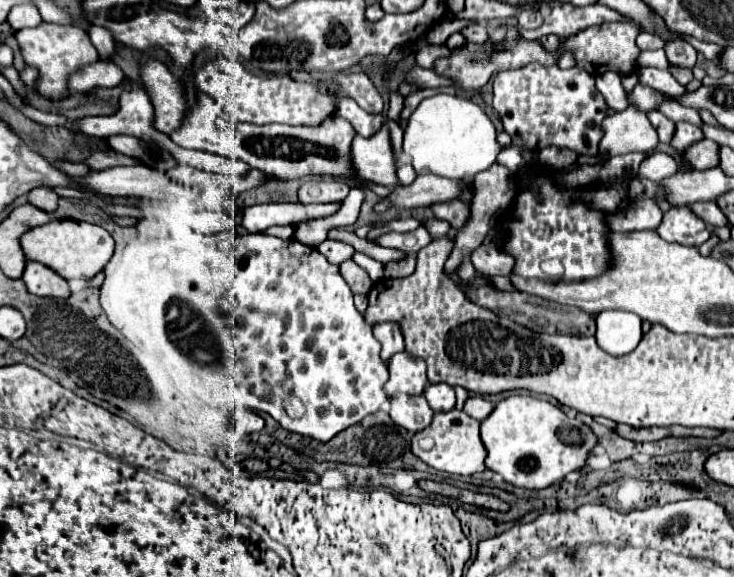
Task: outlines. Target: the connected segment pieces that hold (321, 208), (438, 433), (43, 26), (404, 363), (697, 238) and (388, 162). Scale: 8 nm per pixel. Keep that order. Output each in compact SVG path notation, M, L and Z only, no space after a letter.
M262 203L244 207L242 211L242 227L250 233L266 231L274 225L300 225L304 221L330 217L340 209L342 203Z
M460 409L434 413L430 427L424 427L412 437L412 453L436 471L446 471L452 475L474 475L484 471L486 449L480 441L480 423Z
M40 23L38 27L20 29L16 33L16 41L26 65L38 71L36 89L44 97L64 97L68 95L68 77L80 71L86 65L98 61L98 51L90 43L90 37L80 27L64 27L54 23Z
M406 351L390 357L388 371L390 379L384 385L388 395L394 395L396 391L402 391L406 395L420 395L428 383L426 363L422 363L422 359L406 355Z
M672 207L670 211L666 211L656 231L662 239L676 241L680 245L698 247L710 239L708 225L702 219L698 219L688 207Z
M382 125L370 139L362 139L362 135L354 135L354 143L350 145L350 159L354 167L354 175L368 183L378 185L396 185L396 159L390 147L388 127Z

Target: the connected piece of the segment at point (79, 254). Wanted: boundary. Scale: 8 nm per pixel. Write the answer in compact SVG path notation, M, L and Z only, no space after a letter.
M54 219L46 225L34 227L22 235L20 243L22 243L22 249L26 251L26 259L40 261L46 267L56 269L56 273L62 275L64 279L94 277L98 271L106 267L114 251L114 239L104 227L72 221L72 219Z

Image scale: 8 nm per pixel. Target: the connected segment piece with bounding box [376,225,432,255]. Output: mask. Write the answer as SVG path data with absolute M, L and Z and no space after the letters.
M420 225L418 229L414 231L408 231L408 233L386 233L382 237L376 239L378 245L382 247L396 247L396 249L402 249L406 251L408 255L416 255L416 251L424 245L428 245L432 239L428 235L428 231Z

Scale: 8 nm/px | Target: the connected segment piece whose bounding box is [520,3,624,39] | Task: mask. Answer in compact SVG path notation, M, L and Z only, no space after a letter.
M594 3L594 5L588 5L588 7L556 5L546 15L544 25L540 29L534 29L534 31L520 29L520 35L524 39L540 39L542 35L554 33L560 39L564 39L564 37L568 37L576 31L582 31L582 29L588 29L592 25L602 25L602 23L618 21L618 19L624 19L624 17L618 11L614 11L606 5L600 5L600 3Z

